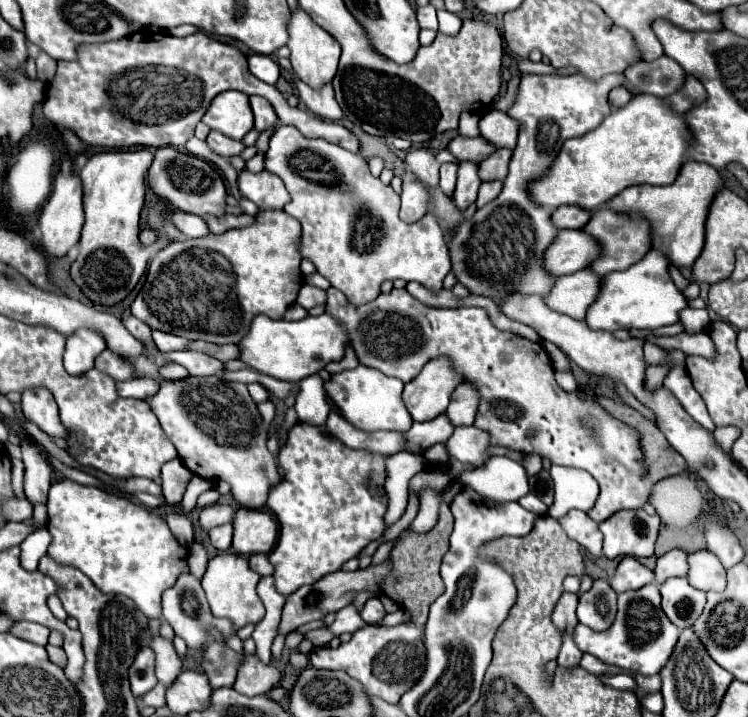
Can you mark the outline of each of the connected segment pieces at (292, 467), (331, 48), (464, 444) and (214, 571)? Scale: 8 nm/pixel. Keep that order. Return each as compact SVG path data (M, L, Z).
M297 422L289 430L287 444L279 452L283 480L267 498L267 508L279 524L279 540L269 552L279 594L289 596L297 588L337 572L343 562L383 536L387 512L383 496L385 460L385 456L371 450L347 448L327 434L325 426Z
M301 8L291 10L291 16L287 20L287 34L289 34L289 50L291 50L291 66L295 70L295 74L309 86L317 88L325 82L331 82L335 72L337 72L337 62L339 62L339 42L329 36L321 26L317 26L311 16L307 12L303 12Z
M475 426L455 428L453 436L445 442L445 446L451 458L473 464L475 468L483 466L489 460L489 454L487 454L489 438L483 430L477 430Z
M219 554L213 560L209 560L207 570L201 578L201 586L207 594L207 602L211 604L211 614L215 618L231 620L235 628L243 628L247 624L257 624L265 616L263 602L259 600L259 596L255 592L257 580L259 580L259 574L253 574L249 570L245 556Z

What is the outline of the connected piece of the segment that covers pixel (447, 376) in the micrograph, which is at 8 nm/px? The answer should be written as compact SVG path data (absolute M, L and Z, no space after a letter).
M435 358L423 366L417 378L403 388L403 404L415 422L433 420L445 412L453 388L461 382L447 358Z

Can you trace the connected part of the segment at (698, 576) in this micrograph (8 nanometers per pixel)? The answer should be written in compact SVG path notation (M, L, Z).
M709 550L689 554L687 564L689 564L687 580L693 588L703 592L725 590L725 568L721 566L721 562L717 562L717 558L713 558L713 554L709 554Z

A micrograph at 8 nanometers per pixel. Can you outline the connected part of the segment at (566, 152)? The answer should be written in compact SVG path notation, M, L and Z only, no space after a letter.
M639 94L631 98L627 106L617 108L609 116L605 116L597 128L589 130L587 134L579 138L565 140L559 156L549 166L547 174L537 178L535 182L529 182L527 192L533 202L537 202L539 206L545 206L547 210L555 210L559 206L579 206L583 210L593 210L609 202L613 196L617 196L629 186L671 184L677 178L677 172L685 160L687 148L689 148L689 132L683 122L683 116L673 114L673 110L661 98L651 96L651 94Z

